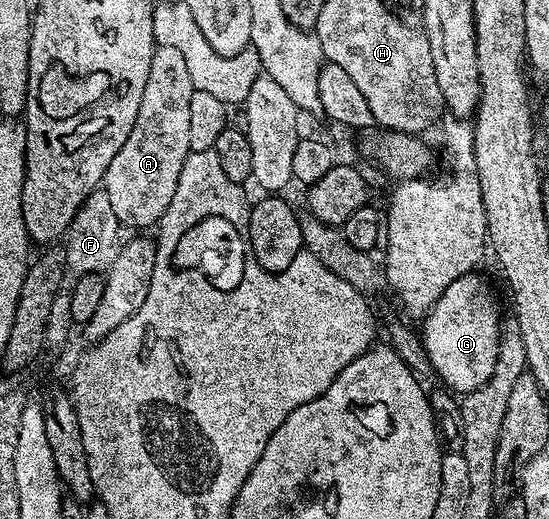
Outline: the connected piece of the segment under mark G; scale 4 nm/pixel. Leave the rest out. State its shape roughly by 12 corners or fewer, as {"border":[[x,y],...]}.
{"border":[[478,272],[452,280],[420,326],[458,396],[496,368],[504,321]]}

